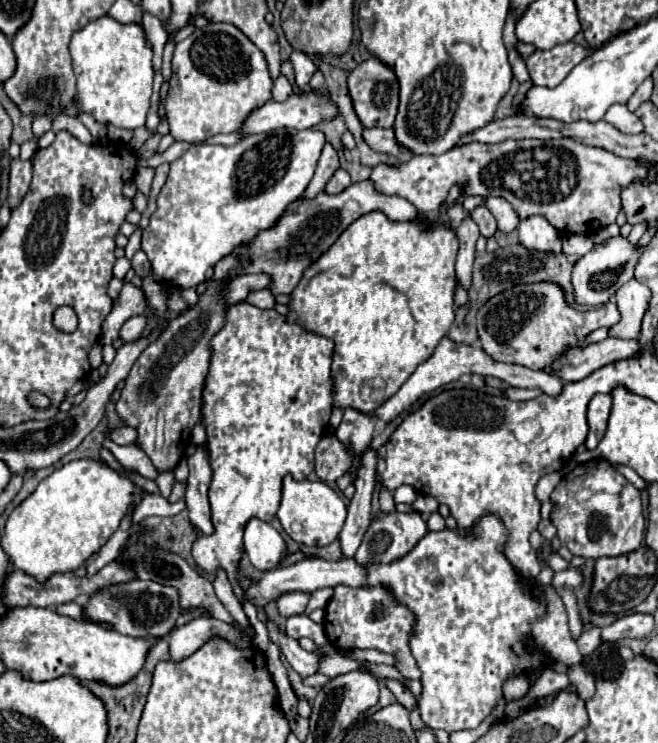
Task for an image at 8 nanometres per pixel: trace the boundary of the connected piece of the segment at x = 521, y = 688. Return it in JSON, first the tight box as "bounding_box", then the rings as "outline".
{"bounding_box":[502,674,530,702],"outline":[[[522,674],[512,676],[512,678],[508,678],[508,680],[502,684],[502,692],[504,692],[506,702],[512,702],[512,700],[522,698],[522,696],[528,692],[528,688],[530,688],[530,684],[528,684],[526,676],[522,676]]]}

